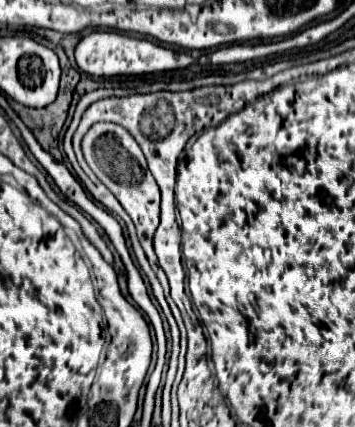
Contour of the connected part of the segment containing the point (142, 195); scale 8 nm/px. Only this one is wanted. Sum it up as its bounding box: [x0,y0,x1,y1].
[81,123,169,299]

